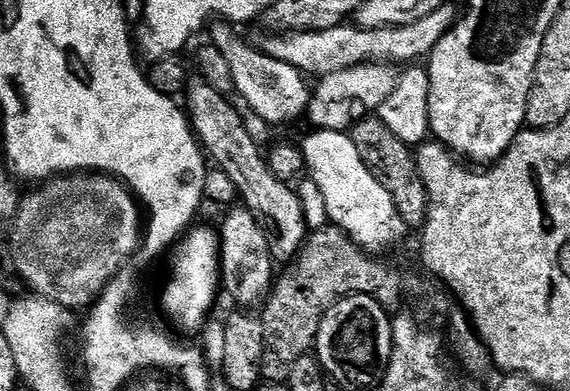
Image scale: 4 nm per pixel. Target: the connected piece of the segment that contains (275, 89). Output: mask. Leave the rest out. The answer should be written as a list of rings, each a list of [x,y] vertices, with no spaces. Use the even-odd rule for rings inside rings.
[[[219,18],[213,19],[210,24],[212,36],[210,42],[222,52],[223,57],[230,64],[235,95],[240,95],[252,107],[256,116],[261,116],[268,124],[284,124],[296,115],[305,113],[308,109],[311,91],[306,83],[303,72],[286,62],[278,62],[278,58],[270,58],[261,52],[259,47],[247,44],[239,36],[237,25]]]

